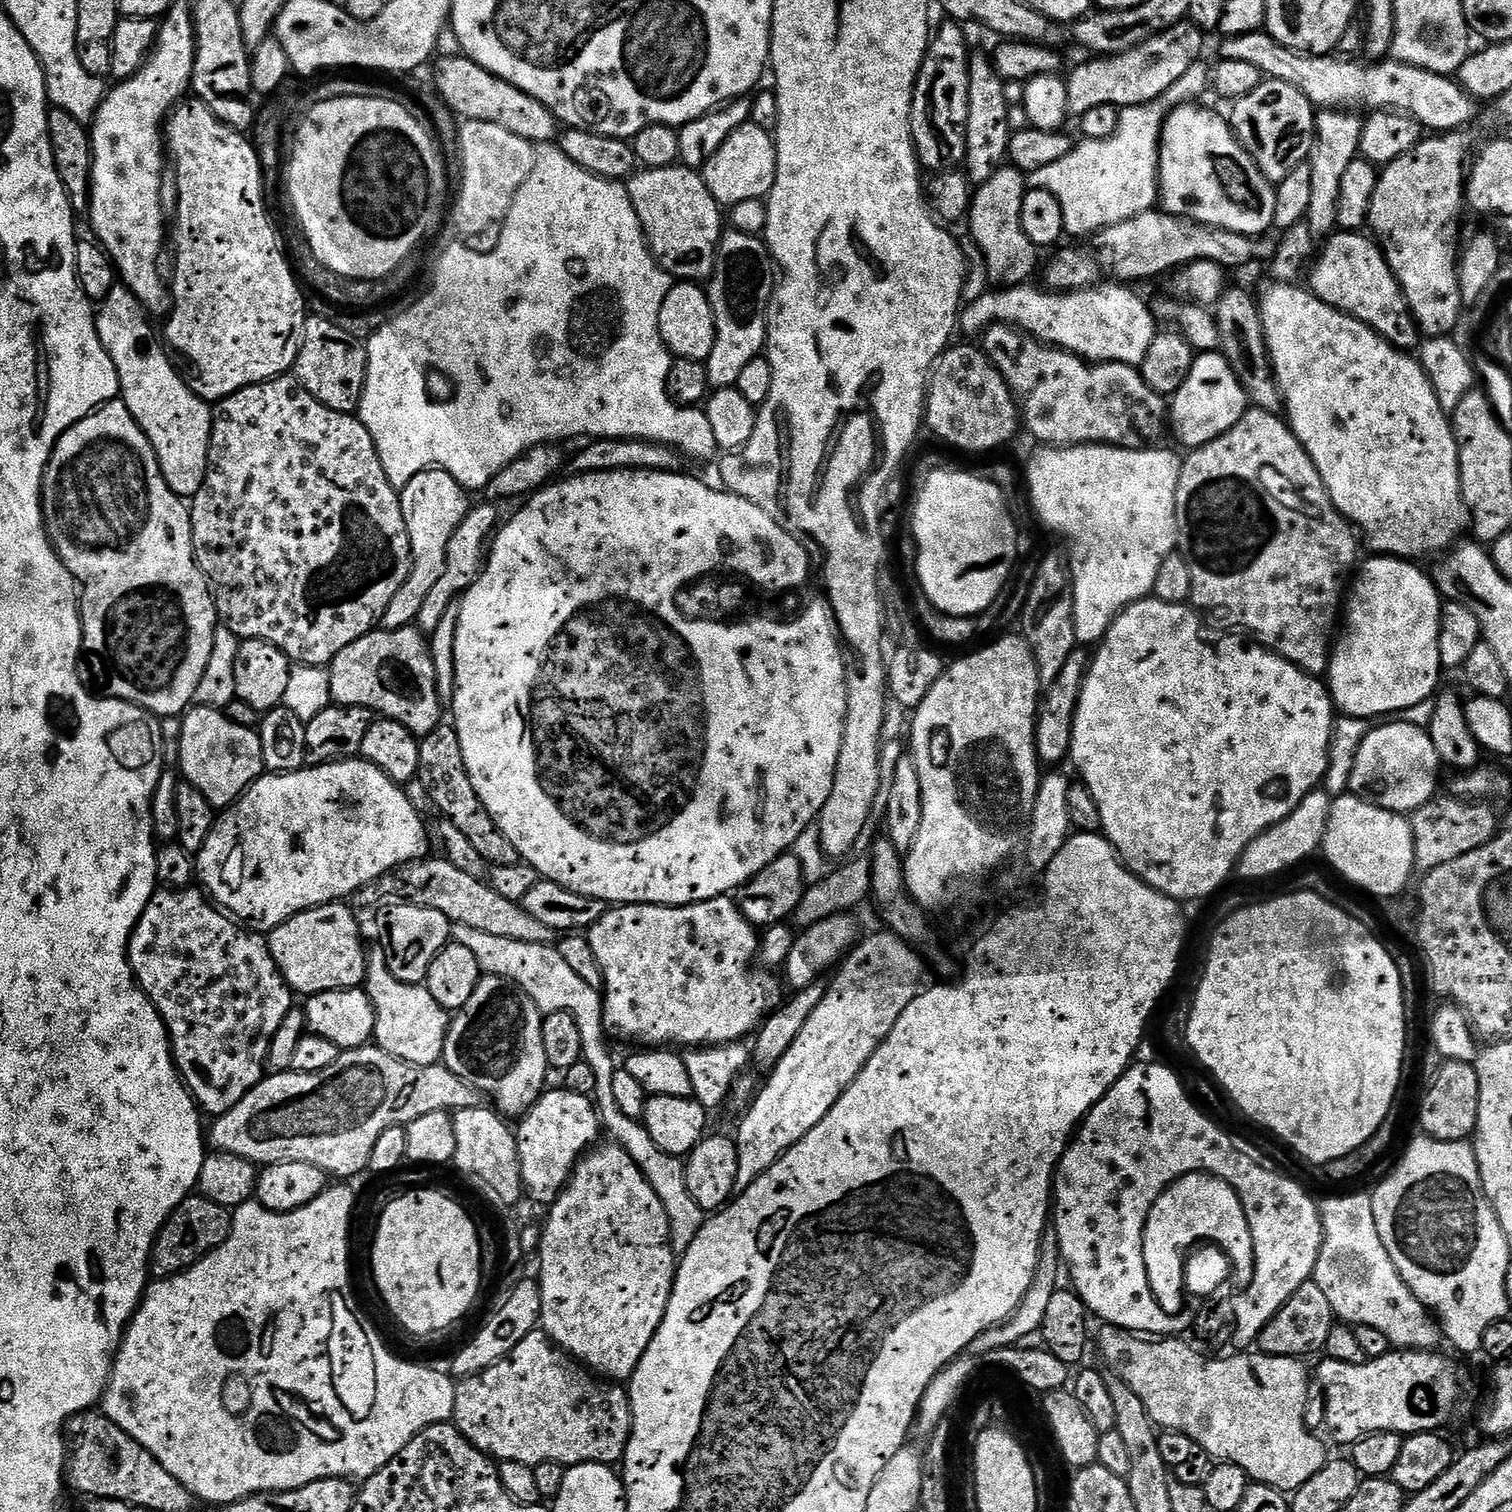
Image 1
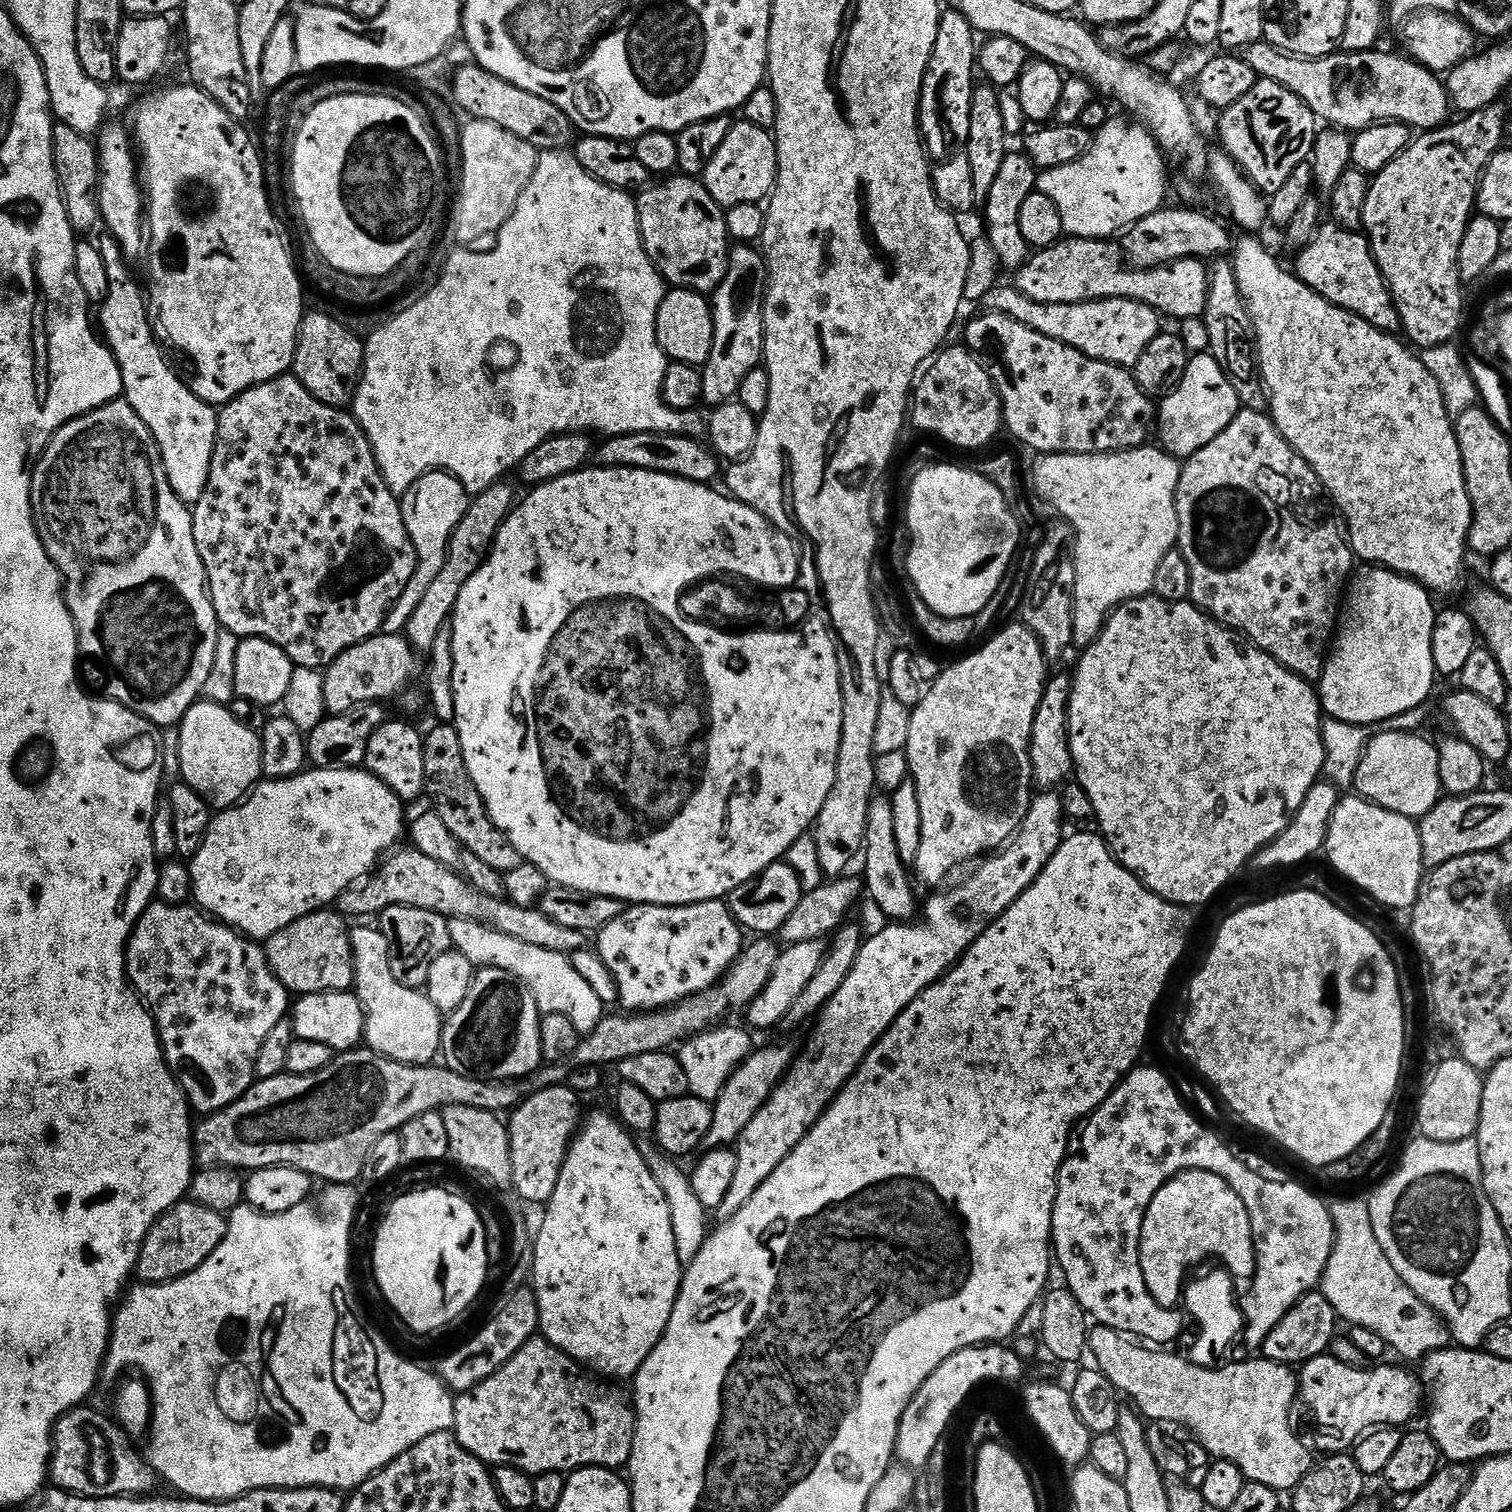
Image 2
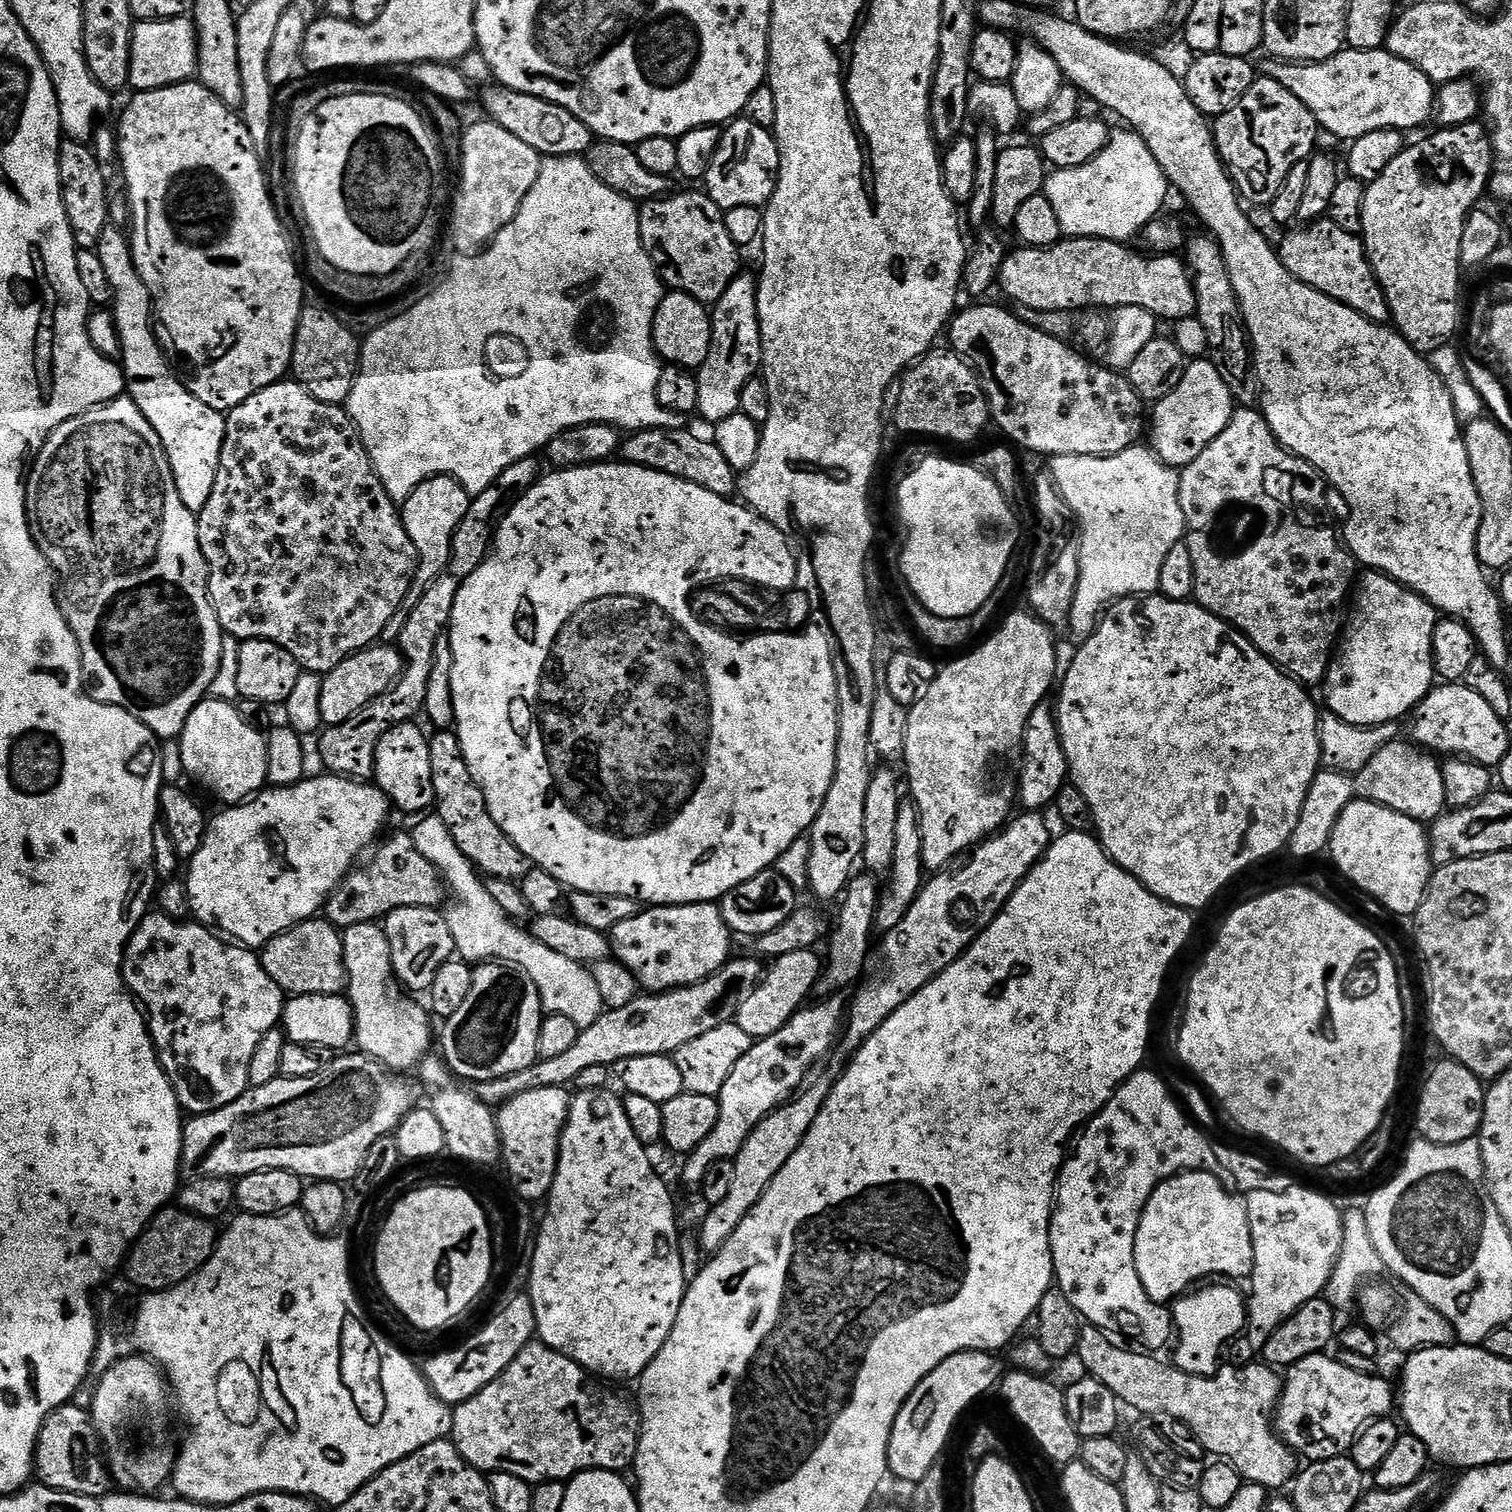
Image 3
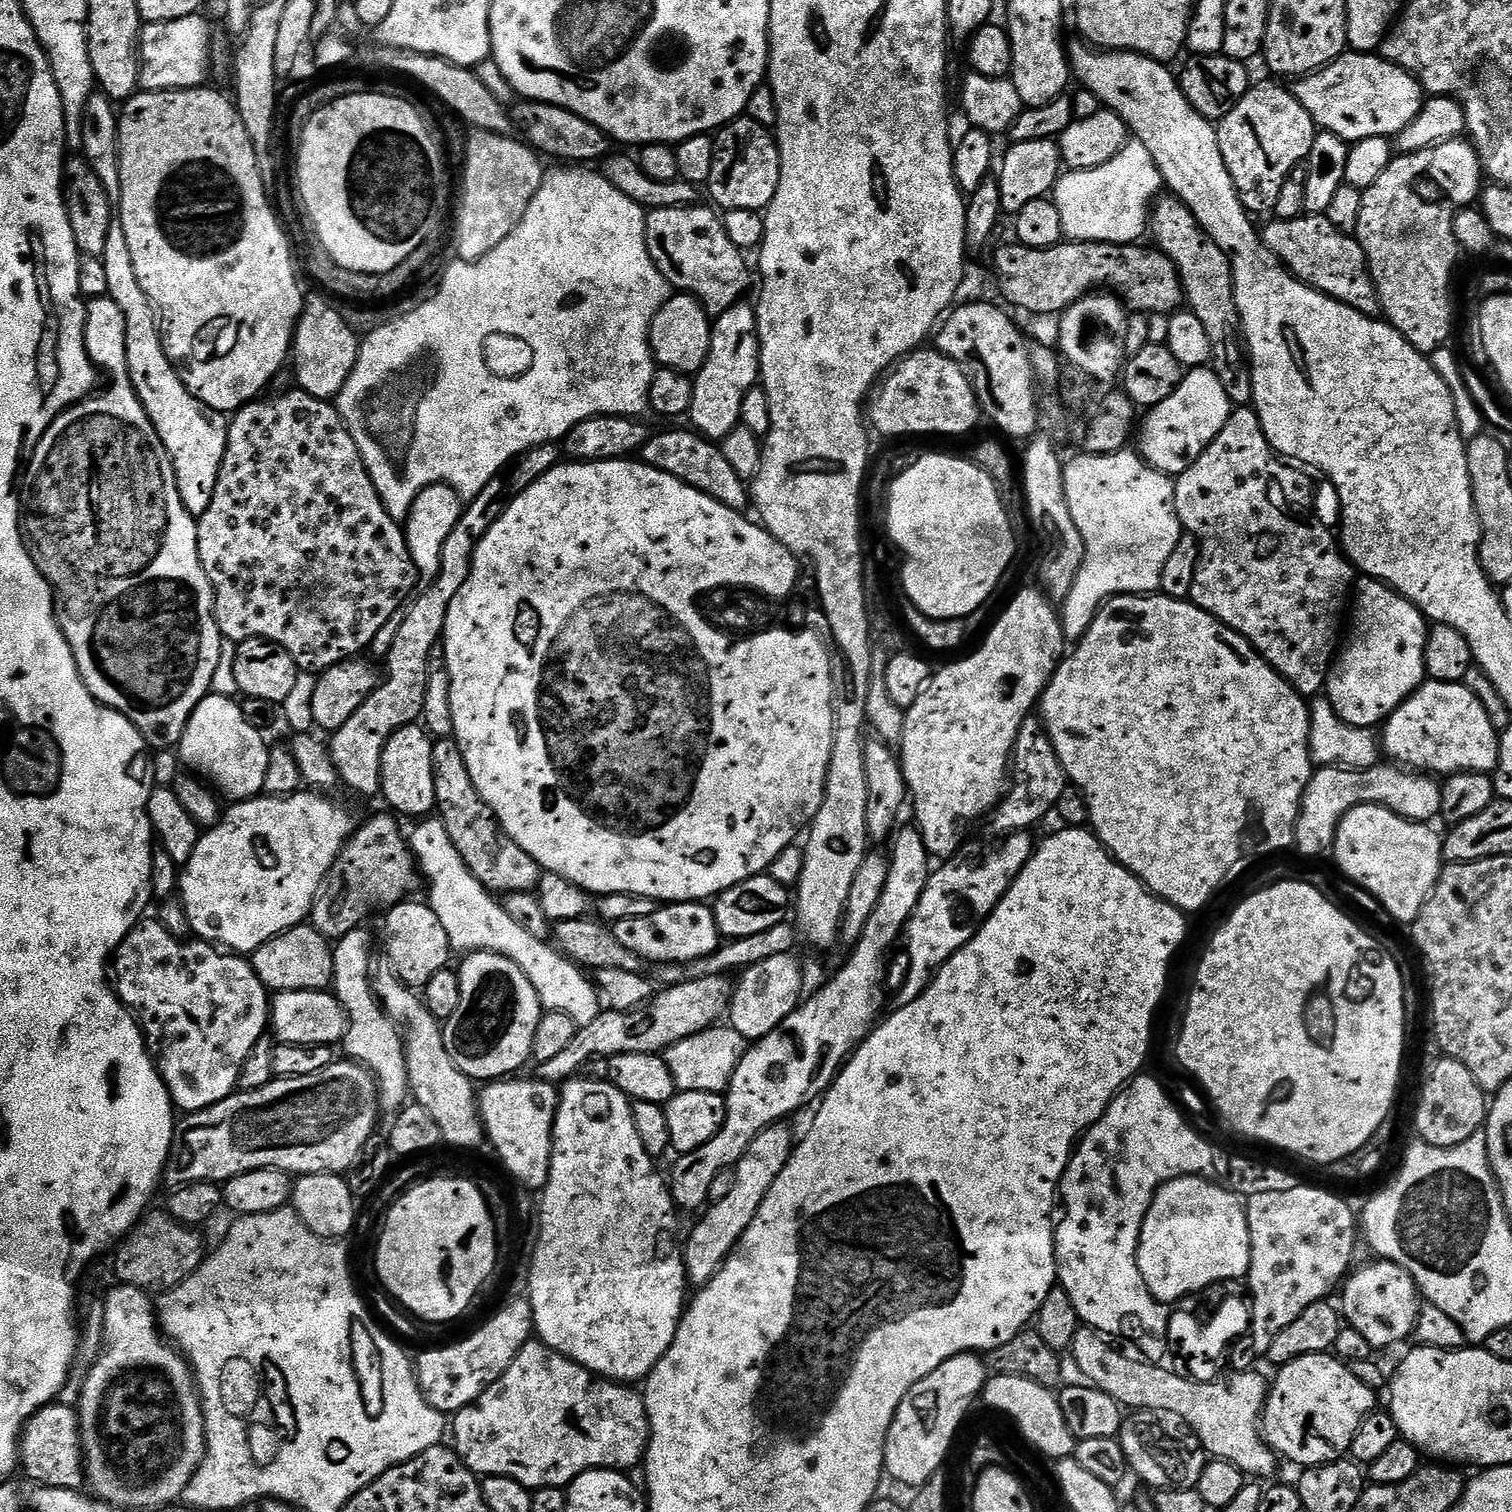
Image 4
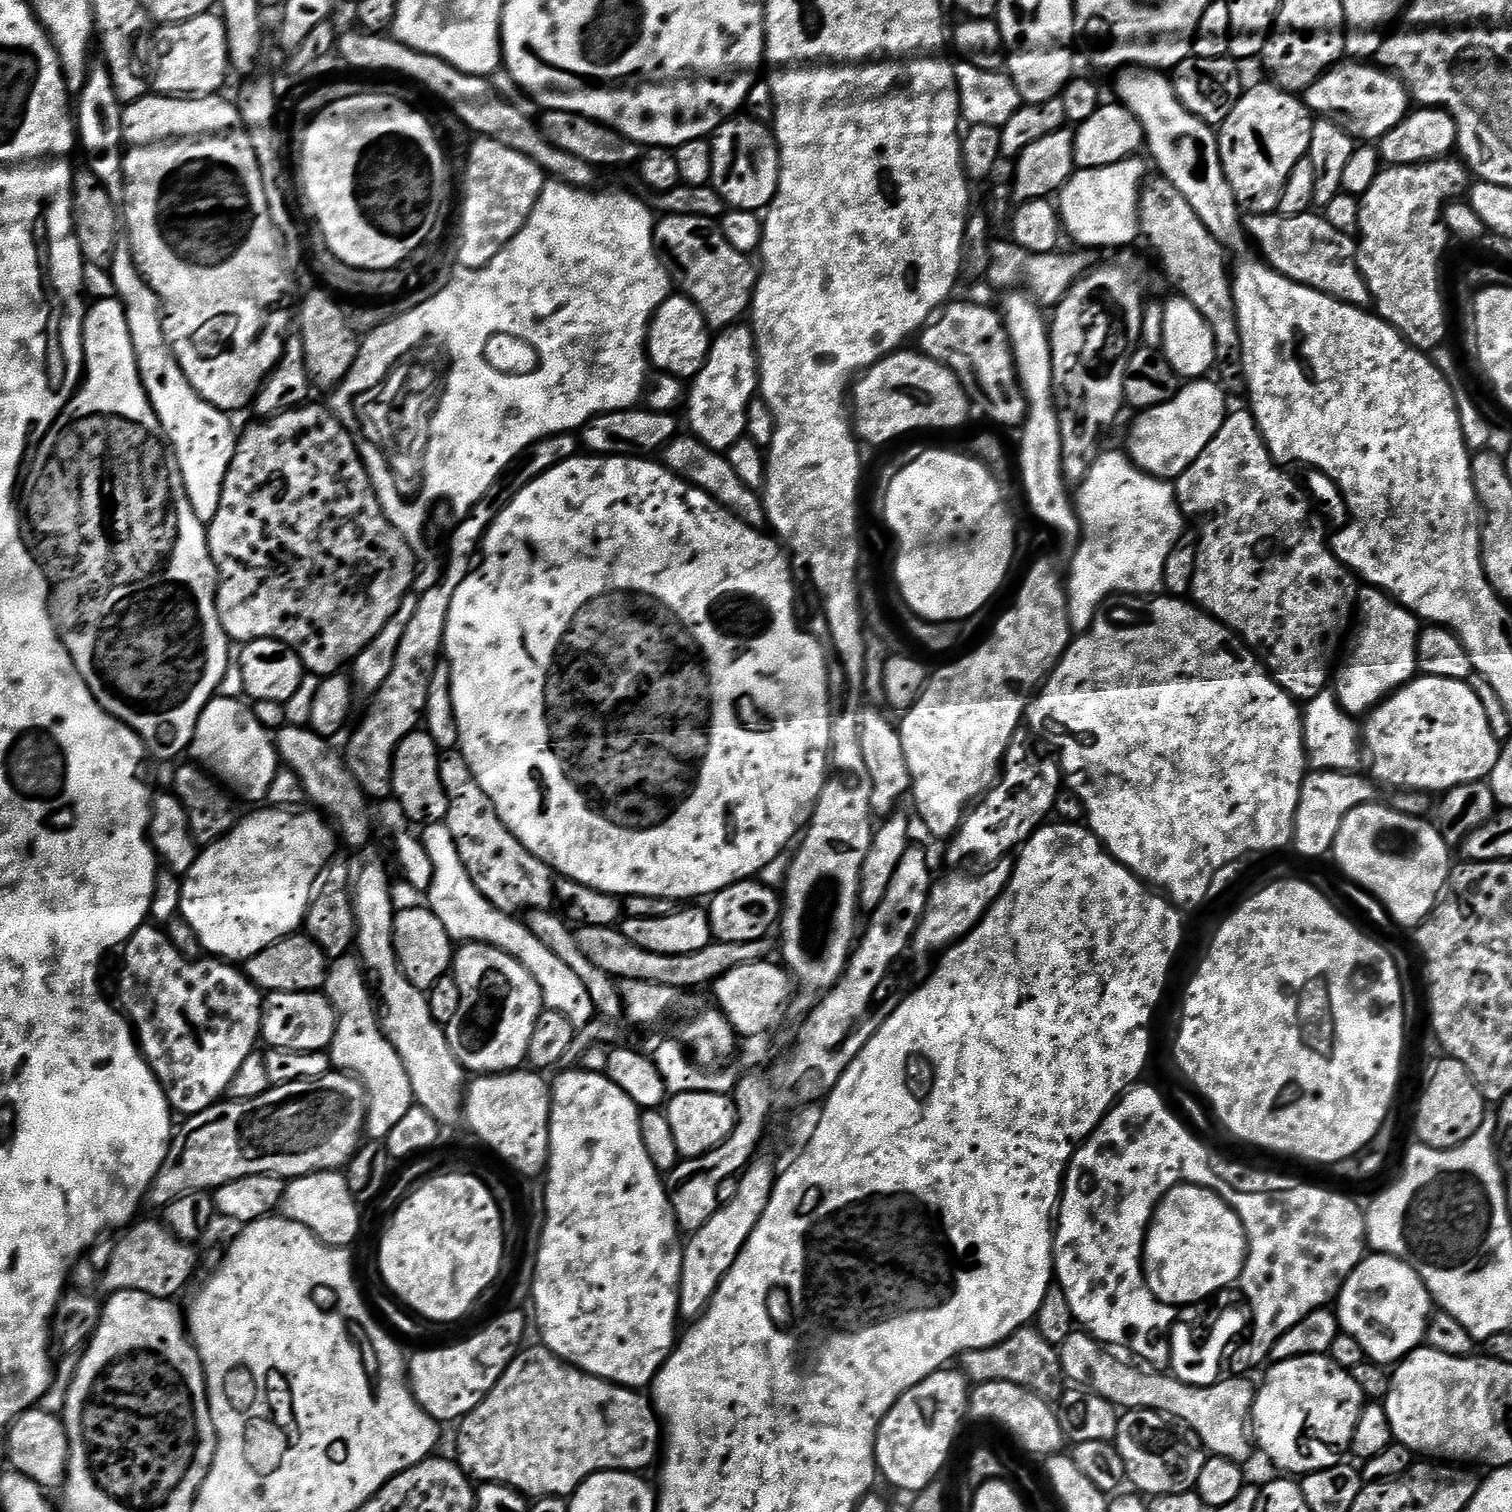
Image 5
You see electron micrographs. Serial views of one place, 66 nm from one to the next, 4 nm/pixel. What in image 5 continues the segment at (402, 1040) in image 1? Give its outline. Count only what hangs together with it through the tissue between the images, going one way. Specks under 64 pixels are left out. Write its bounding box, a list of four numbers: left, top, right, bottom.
[322,954,414,1142]

